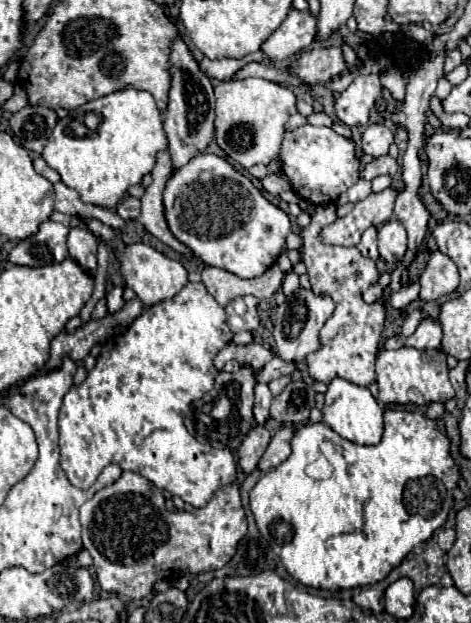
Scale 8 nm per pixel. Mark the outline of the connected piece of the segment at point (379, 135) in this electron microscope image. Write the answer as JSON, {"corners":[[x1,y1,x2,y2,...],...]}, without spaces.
{"corners":[[381,122,369,124,363,130,363,152,365,154,373,154,375,158,379,158,379,156,387,154,391,144,393,144,393,132,387,126,383,126]]}

